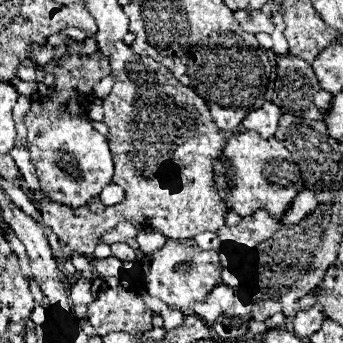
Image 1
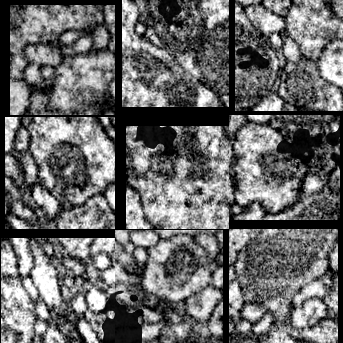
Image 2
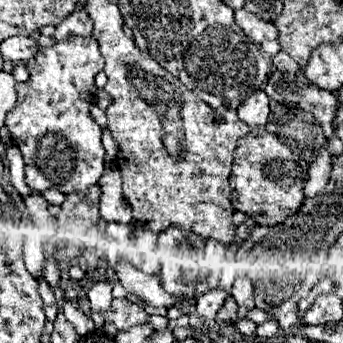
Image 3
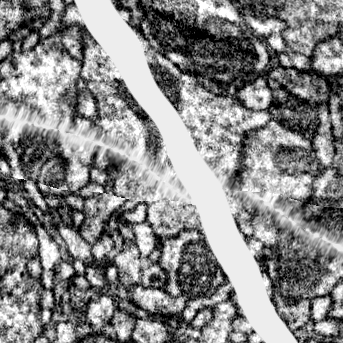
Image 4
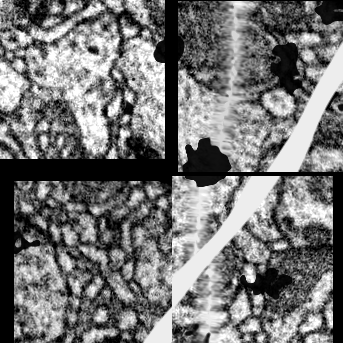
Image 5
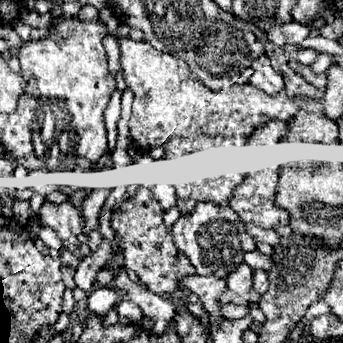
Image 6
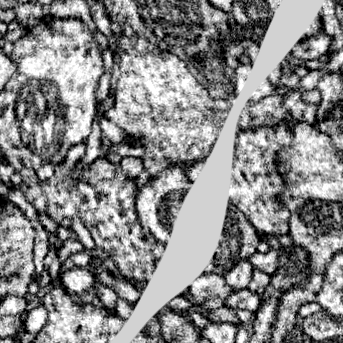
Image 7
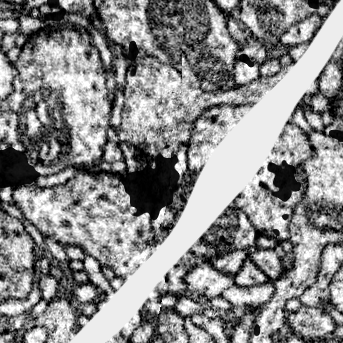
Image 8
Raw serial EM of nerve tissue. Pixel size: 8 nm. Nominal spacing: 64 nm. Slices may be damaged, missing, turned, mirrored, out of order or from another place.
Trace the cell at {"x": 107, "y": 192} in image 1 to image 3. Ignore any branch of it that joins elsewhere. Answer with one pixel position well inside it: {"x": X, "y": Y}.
{"x": 112, "y": 199}

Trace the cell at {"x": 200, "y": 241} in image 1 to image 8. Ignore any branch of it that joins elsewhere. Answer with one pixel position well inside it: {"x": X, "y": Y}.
{"x": 267, "y": 260}

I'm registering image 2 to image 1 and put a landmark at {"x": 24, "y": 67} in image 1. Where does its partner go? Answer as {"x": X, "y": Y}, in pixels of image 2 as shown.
{"x": 34, "y": 71}

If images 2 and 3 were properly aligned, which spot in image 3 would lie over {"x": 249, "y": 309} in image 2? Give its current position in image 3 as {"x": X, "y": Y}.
{"x": 261, "y": 311}

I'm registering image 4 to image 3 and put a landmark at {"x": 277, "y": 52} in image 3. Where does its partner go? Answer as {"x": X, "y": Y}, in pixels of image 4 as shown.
{"x": 278, "y": 43}

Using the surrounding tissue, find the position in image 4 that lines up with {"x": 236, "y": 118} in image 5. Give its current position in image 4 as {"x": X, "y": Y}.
{"x": 216, "y": 108}

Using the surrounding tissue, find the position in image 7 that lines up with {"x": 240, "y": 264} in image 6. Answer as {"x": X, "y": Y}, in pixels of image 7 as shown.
{"x": 239, "y": 267}

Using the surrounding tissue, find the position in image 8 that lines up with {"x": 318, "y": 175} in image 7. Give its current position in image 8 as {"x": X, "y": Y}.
{"x": 325, "y": 181}

